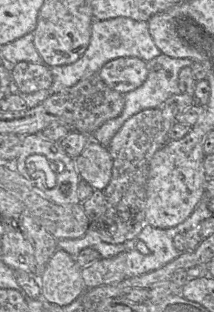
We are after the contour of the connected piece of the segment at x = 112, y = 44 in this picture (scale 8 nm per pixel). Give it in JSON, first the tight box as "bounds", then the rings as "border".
{"bounds":[21,17,161,108],"border":[[[117,17],[108,20],[93,20],[91,24],[91,37],[85,53],[73,64],[51,67],[53,83],[48,90],[41,90],[33,94],[21,95],[28,108],[34,108],[44,102],[48,97],[76,85],[81,80],[97,74],[109,61],[134,57],[150,61],[161,55],[150,32],[148,22],[137,21],[127,17]]]}

